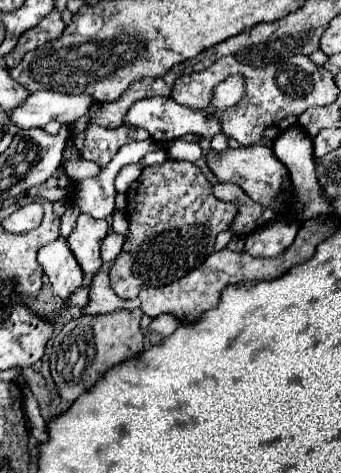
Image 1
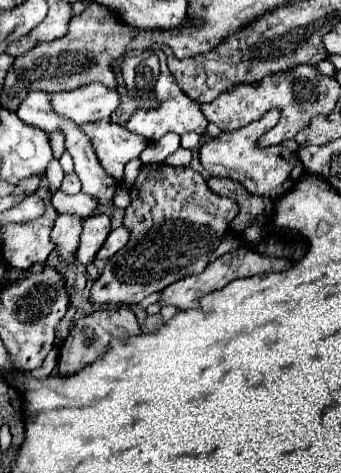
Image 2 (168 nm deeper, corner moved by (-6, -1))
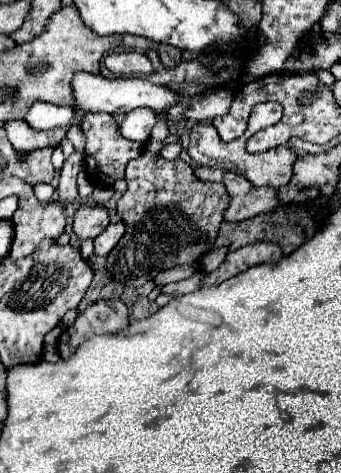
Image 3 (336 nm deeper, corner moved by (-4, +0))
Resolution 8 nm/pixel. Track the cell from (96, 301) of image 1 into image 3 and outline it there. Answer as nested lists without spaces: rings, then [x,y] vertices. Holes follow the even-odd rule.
[[[199,271],[199,274],[194,274],[191,278],[186,280],[170,283],[161,286],[161,292],[164,294],[175,294],[175,296],[181,296],[190,292],[193,292],[200,288],[200,281],[204,271]]]

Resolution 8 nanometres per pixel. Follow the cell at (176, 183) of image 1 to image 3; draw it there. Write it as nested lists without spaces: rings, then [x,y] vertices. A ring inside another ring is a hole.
[[[141,153],[127,165],[127,191],[117,201],[117,215],[127,231],[107,255],[107,271],[113,281],[143,287],[147,281],[175,265],[193,265],[215,243],[223,213],[231,197],[221,183],[203,183],[185,161],[167,161],[159,155]]]

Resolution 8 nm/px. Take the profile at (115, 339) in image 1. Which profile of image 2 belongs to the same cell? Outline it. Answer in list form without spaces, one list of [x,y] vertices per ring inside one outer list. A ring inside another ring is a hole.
[[[125,304],[115,308],[115,310],[99,310],[99,312],[93,312],[93,314],[85,316],[85,318],[79,318],[73,324],[69,336],[65,338],[65,342],[61,346],[59,364],[57,364],[59,374],[73,374],[73,372],[81,370],[83,366],[95,362],[97,358],[101,358],[101,354],[107,352],[107,346],[109,346],[111,338],[127,338],[131,334],[141,334],[141,328],[137,324],[135,314]]]

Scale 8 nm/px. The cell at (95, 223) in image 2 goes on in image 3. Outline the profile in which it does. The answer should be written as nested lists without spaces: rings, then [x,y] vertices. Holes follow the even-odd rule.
[[[81,205],[75,213],[73,233],[77,235],[79,241],[87,241],[87,239],[95,239],[97,235],[101,235],[107,225],[109,225],[109,215],[105,207]]]

